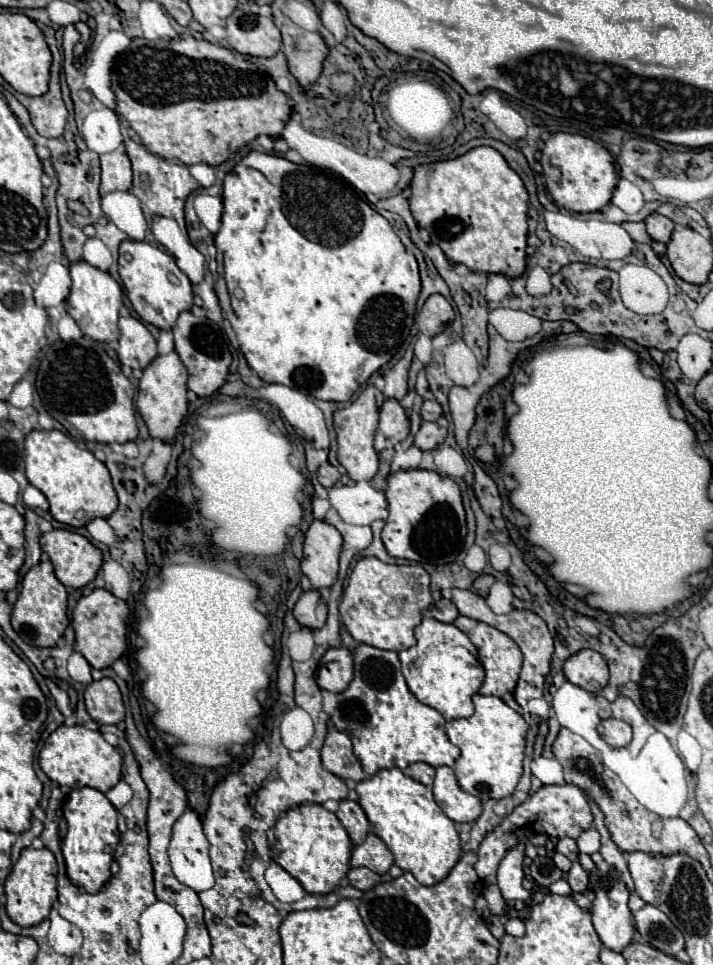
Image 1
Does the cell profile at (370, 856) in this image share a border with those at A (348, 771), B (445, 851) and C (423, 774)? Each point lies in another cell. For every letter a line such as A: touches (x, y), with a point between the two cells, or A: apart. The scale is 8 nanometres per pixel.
A: apart
B: touches (385, 843)
C: apart

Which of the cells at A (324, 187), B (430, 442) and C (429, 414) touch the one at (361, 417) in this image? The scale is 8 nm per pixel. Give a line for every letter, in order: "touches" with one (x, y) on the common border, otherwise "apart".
A: touches (357, 392)
B: apart
C: apart

